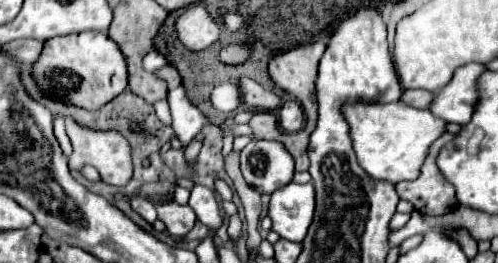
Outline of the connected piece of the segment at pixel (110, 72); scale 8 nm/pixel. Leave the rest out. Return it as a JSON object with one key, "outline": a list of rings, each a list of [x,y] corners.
{"outline":[[[80,32],[44,42],[44,50],[32,66],[32,80],[38,90],[52,98],[84,110],[98,110],[128,86],[126,62],[120,48],[106,32]]]}

